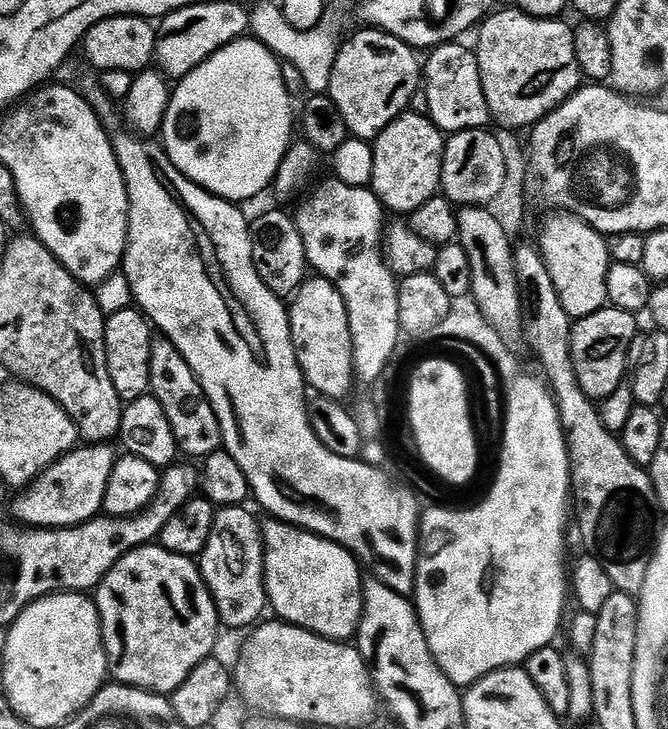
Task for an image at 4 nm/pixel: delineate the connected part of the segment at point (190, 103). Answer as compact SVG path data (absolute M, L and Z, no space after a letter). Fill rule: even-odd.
M241 38L219 48L190 74L179 77L162 125L162 147L170 162L188 180L235 204L256 197L275 181L282 158L294 143L292 96L284 81L281 61L255 38Z

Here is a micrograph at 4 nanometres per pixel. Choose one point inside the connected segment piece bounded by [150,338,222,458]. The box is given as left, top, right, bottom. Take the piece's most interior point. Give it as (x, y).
(197, 431)

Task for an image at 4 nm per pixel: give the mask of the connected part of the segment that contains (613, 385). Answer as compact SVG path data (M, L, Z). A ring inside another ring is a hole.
M606 306L602 310L573 323L572 361L574 362L574 370L578 374L578 386L582 386L582 390L586 390L586 394L592 400L597 402L605 400L610 394L614 394L614 390L618 390L620 384L625 383L630 372L628 351L631 350L632 343L636 340L636 320L637 317L633 313L621 308Z

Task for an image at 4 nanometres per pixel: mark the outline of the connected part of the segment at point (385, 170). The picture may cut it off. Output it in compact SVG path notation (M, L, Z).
M427 115L398 117L372 144L374 174L370 188L385 209L410 214L430 197L441 191L442 162L444 161L445 133Z

